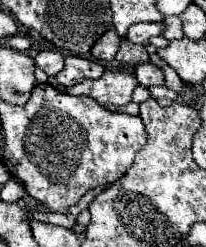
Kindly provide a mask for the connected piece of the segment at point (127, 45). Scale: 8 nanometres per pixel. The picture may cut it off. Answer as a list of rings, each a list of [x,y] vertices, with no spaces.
[[[121,38],[121,46],[119,46],[119,52],[115,58],[119,62],[127,62],[127,64],[141,64],[141,62],[149,60],[149,54],[147,54],[145,46],[137,46],[137,44],[131,44],[127,38]]]

